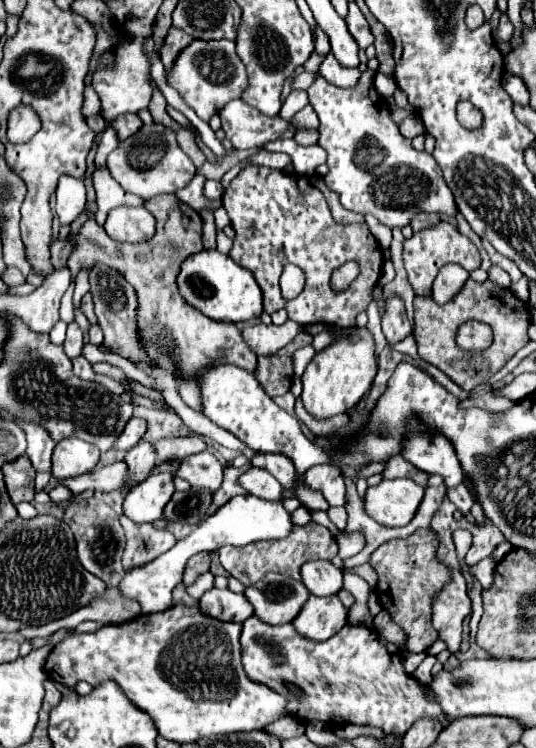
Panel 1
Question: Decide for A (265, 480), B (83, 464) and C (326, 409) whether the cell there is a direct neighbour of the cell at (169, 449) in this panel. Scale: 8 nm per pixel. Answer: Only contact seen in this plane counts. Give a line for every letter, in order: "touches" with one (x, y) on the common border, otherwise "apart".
A: apart
B: apart
C: apart

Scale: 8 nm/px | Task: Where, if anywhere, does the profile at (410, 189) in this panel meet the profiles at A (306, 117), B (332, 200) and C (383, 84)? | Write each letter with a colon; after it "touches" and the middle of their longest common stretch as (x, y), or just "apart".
A: touches (315, 113)
B: touches (339, 199)
C: touches (373, 82)

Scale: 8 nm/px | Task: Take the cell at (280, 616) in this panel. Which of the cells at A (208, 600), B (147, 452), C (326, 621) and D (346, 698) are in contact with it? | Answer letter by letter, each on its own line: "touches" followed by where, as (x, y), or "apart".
A: touches (249, 603)
B: apart
C: touches (301, 608)
D: touches (269, 623)

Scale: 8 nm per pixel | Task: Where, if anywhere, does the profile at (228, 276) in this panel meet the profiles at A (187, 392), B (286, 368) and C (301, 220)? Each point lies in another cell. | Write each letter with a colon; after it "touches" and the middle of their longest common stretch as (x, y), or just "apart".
A: apart
B: apart
C: touches (253, 277)

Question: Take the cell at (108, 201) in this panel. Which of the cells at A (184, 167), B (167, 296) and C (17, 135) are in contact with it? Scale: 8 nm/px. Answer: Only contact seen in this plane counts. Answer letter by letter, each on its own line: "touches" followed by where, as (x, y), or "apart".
A: touches (122, 187)
B: touches (97, 221)
C: apart

